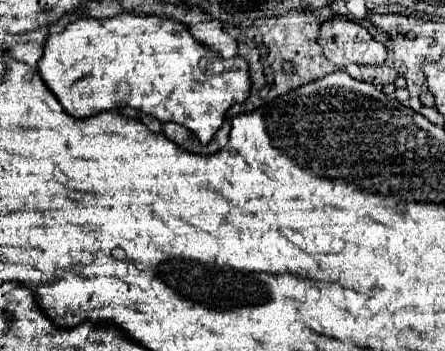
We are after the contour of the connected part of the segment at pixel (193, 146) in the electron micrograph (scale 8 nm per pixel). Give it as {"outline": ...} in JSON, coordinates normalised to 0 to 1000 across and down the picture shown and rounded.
{"outline":[[[389,348],[366,353],[366,376],[371,376],[371,387],[375,387],[384,405],[393,405],[393,410],[407,416],[411,427],[425,427],[425,433],[438,433],[438,439],[483,439],[483,433],[492,427],[492,416],[488,416],[483,405],[456,416],[456,410],[443,399],[443,387],[438,387],[429,370],[420,370],[416,359],[407,359],[407,353],[389,353]]]}

